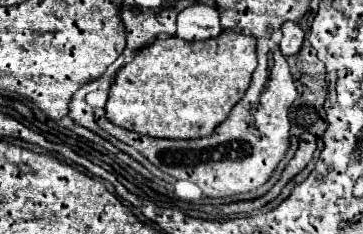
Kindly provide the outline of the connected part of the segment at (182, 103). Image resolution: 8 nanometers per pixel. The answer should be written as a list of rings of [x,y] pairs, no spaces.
[[[223,30],[221,36],[217,38],[197,40],[197,42],[187,42],[177,36],[155,40],[143,46],[135,54],[135,58],[115,74],[105,112],[113,124],[153,138],[209,136],[209,132],[213,132],[213,128],[221,124],[231,112],[231,108],[243,98],[255,66],[257,66],[255,38],[241,32]]]

